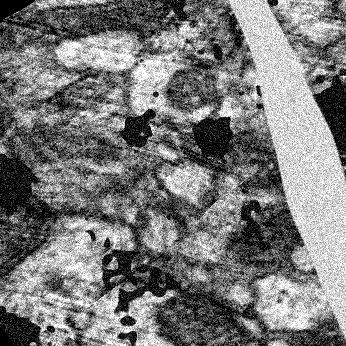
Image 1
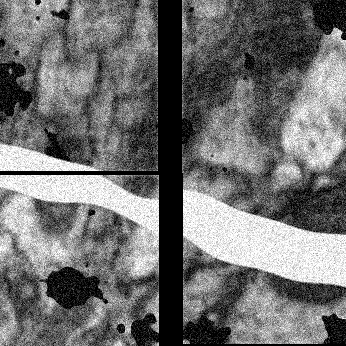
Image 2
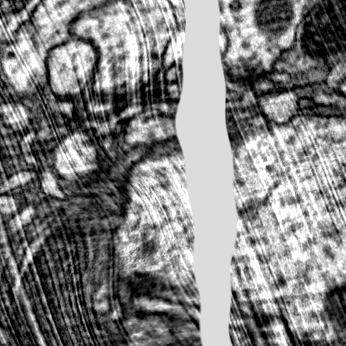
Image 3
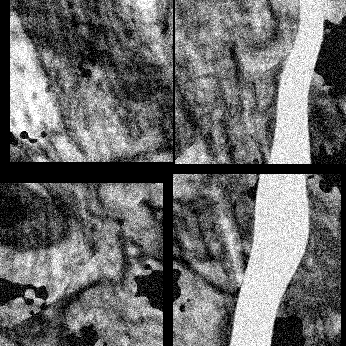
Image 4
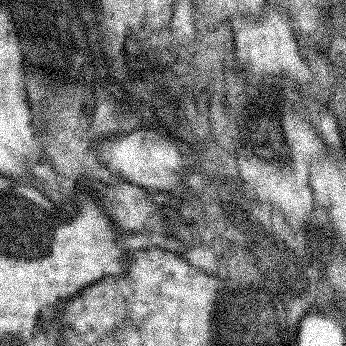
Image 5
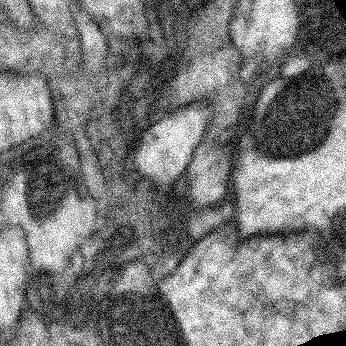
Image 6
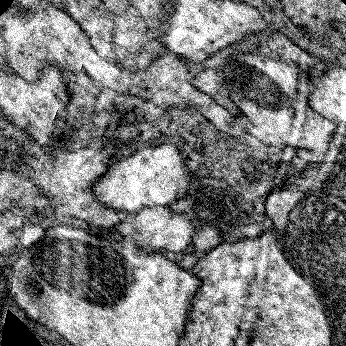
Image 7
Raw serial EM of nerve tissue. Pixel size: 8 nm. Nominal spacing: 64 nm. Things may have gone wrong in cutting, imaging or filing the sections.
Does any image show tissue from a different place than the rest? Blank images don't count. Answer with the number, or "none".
3

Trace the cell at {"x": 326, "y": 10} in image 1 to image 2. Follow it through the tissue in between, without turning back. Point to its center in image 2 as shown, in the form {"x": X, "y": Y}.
{"x": 62, "y": 87}

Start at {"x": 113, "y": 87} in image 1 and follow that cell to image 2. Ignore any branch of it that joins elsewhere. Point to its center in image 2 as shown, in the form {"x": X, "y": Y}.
{"x": 28, "y": 291}

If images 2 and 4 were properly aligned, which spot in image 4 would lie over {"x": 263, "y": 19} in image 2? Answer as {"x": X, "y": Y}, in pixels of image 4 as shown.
{"x": 84, "y": 9}

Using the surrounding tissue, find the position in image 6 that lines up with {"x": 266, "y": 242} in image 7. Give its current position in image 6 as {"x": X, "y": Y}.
{"x": 171, "y": 285}

